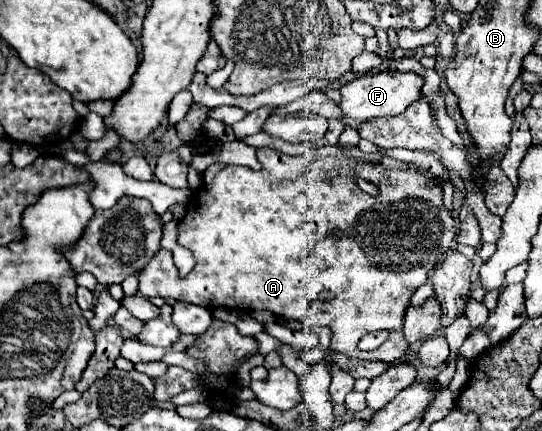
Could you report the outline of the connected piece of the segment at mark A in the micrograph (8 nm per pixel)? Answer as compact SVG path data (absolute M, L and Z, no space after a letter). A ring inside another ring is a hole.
M260 148L256 150L258 162L262 164L262 170L254 172L248 166L226 166L224 170L220 170L216 174L216 178L212 180L212 184L204 184L200 186L192 198L190 198L190 212L178 222L178 244L188 248L194 254L196 266L188 276L178 276L178 270L174 268L172 262L172 252L168 250L160 250L150 264L142 270L140 274L140 294L146 298L152 296L172 296L174 300L182 300L188 304L196 304L196 306L204 306L208 310L214 308L228 308L228 310L236 310L236 312L246 312L246 310L270 310L280 318L294 318L300 320L306 328L310 326L326 326L332 330L332 340L330 340L330 348L334 352L346 354L348 358L360 358L360 360L378 360L378 362L386 362L386 364L396 364L398 360L402 360L408 352L408 342L402 336L402 320L404 320L404 310L410 304L410 296L416 292L416 288L420 288L426 280L428 280L428 272L436 266L438 258L450 250L452 240L456 238L456 224L454 218L450 216L448 208L442 204L442 186L438 182L434 182L432 178L416 172L416 170L398 170L398 168L386 168L382 164L378 166L368 166L364 162L352 162L352 158L348 156L318 156L318 154L302 154L302 156L288 156L282 152L276 152L272 148ZM354 178L364 178L364 180L372 180L372 184L378 186L378 194L370 196L366 192L362 192ZM374 330L388 330L390 338L378 346L372 352L362 352L358 348L358 340Z

